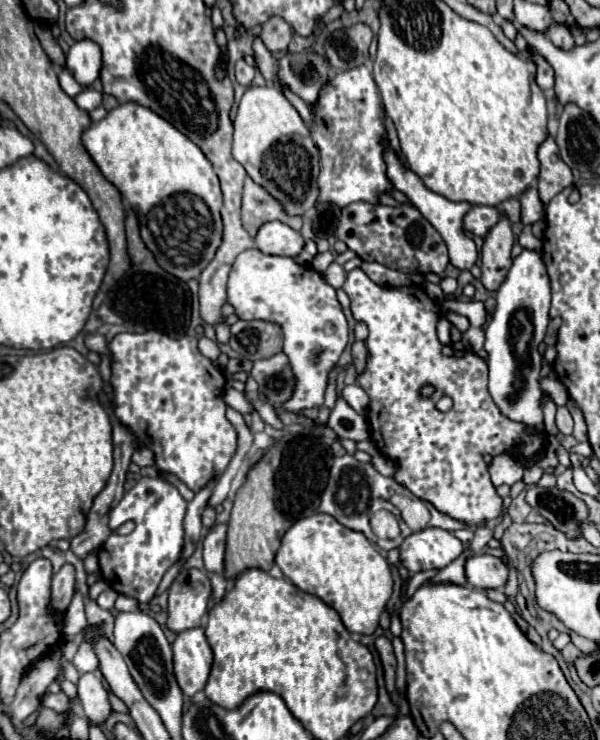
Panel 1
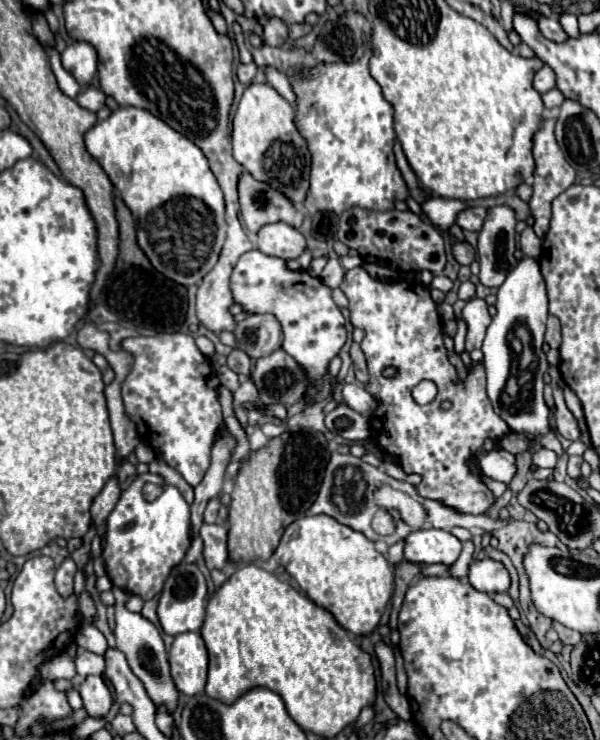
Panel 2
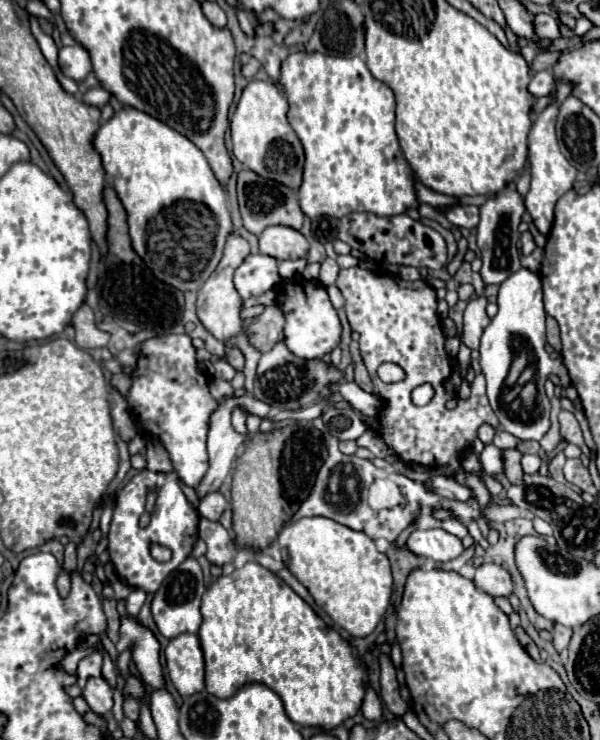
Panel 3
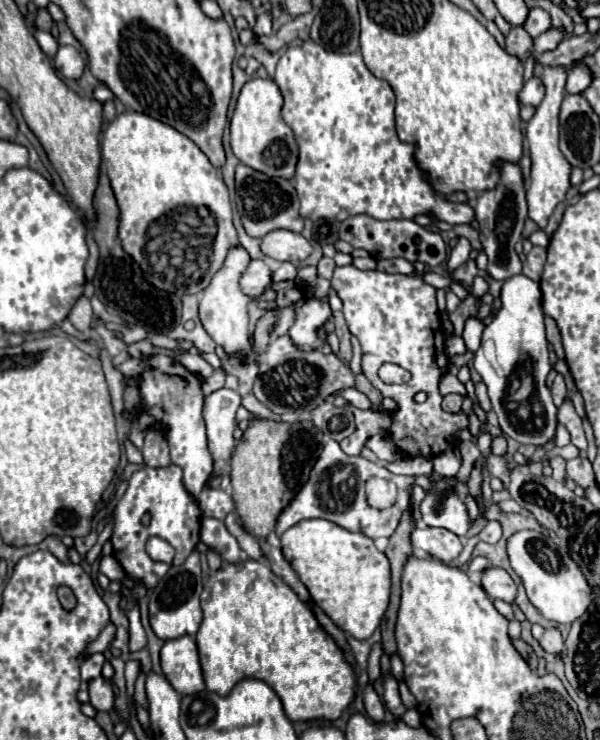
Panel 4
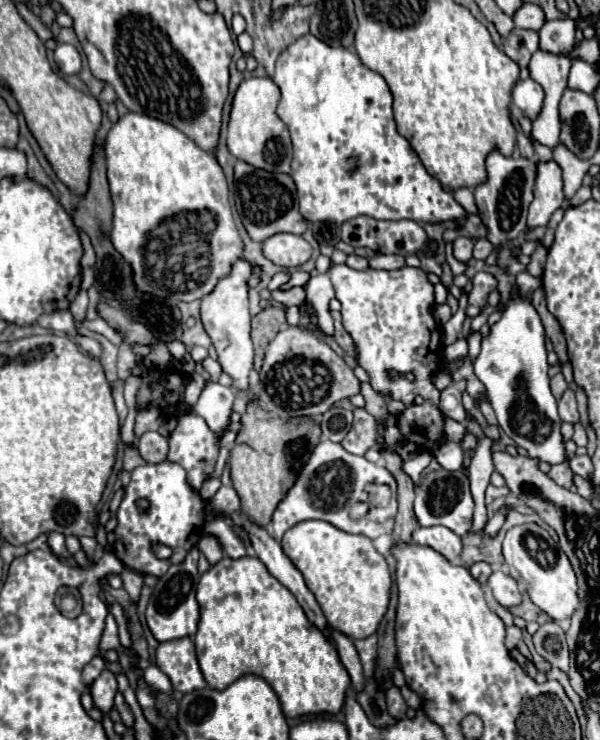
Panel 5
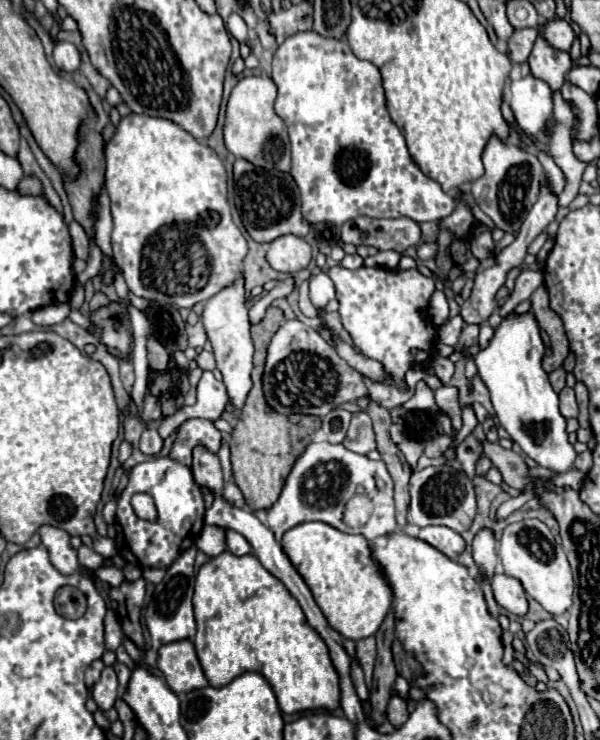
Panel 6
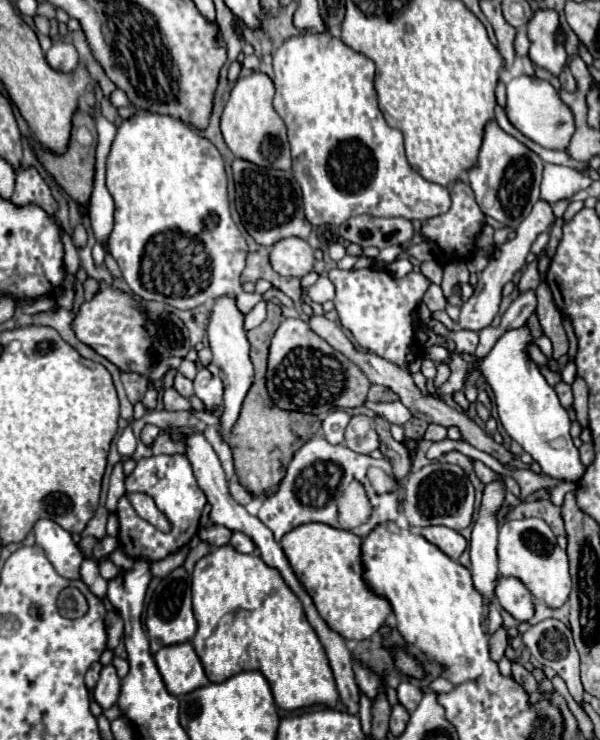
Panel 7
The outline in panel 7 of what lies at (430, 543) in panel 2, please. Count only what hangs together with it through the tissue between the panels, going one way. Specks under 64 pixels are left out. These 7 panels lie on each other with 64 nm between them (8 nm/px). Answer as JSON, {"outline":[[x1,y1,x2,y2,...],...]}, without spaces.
{"outline":[[426,526,426,528,420,530,420,534,428,542,438,546,452,560,458,560,460,554,464,552,464,548,466,548,466,540,460,536,460,532,446,528,446,526]]}

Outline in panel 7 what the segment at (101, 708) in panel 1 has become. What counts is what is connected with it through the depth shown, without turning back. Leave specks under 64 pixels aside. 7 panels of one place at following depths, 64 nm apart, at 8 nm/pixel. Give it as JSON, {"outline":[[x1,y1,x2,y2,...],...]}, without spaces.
{"outline":[[112,664,102,668,100,680,92,694,94,694,94,700,102,706,102,710,108,710,110,706,116,704,120,694,120,678,116,676,116,668]]}

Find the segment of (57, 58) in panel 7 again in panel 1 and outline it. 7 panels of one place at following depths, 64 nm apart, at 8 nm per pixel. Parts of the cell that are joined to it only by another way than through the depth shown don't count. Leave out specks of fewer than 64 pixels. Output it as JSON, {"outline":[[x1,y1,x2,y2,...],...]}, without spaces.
{"outline":[[92,40,76,42,66,54,66,70,82,86,90,86,94,80,98,80,100,68,102,68,102,52,98,44,92,44]]}

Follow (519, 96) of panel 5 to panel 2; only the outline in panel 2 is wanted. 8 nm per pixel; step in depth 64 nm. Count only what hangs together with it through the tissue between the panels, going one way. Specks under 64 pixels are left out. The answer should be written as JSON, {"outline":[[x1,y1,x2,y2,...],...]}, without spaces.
{"outline":[[544,64,544,66,536,72,536,76,534,76,534,88,536,88,540,94,544,94,544,92,552,90,554,84,556,84,554,72,552,72,552,68,548,68,548,66]]}

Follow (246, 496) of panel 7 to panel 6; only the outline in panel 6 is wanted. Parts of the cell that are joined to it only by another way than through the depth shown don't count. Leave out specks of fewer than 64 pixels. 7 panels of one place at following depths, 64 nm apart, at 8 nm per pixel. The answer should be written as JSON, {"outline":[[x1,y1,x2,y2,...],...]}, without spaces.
{"outline":[[228,482,226,486,224,486,224,500,228,500,230,504,236,504,236,508,244,508,246,506,246,502,244,502,244,498,242,498,242,492,238,490,238,486,234,484,234,482]]}

